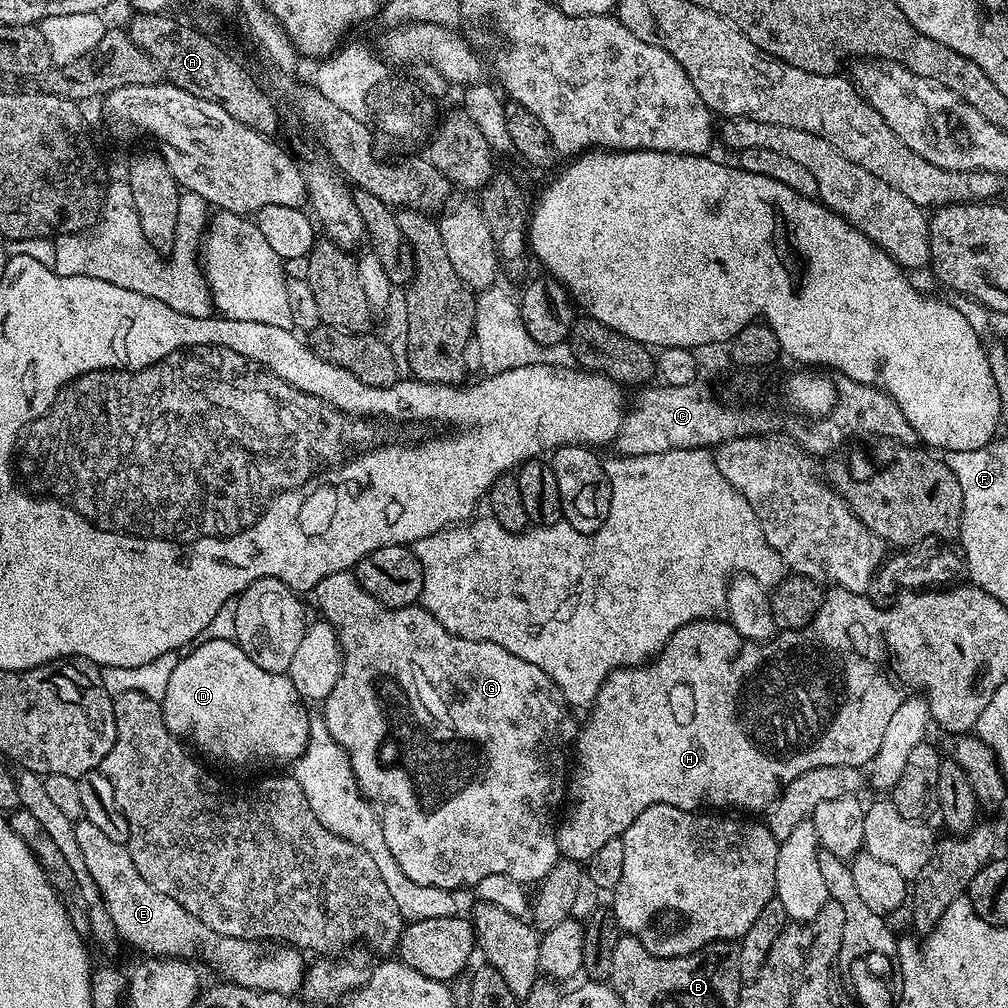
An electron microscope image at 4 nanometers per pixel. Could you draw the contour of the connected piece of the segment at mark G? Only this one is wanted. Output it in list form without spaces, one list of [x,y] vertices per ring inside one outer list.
[[[355,571],[339,572],[322,578],[322,582],[318,582],[314,589],[314,603],[322,620],[336,631],[343,656],[337,685],[322,701],[326,730],[330,730],[334,742],[338,742],[342,750],[346,750],[362,795],[378,806],[386,844],[390,846],[390,854],[394,854],[398,866],[402,866],[402,874],[406,874],[410,882],[418,882],[418,886],[453,890],[471,889],[490,874],[510,874],[510,878],[525,886],[544,880],[546,874],[554,870],[557,860],[561,859],[560,847],[556,841],[557,825],[554,820],[552,824],[552,791],[565,787],[566,773],[570,768],[570,749],[575,745],[578,735],[578,720],[576,724],[572,717],[573,709],[558,690],[556,683],[545,672],[538,670],[534,662],[526,662],[526,658],[518,658],[518,654],[510,654],[510,650],[494,642],[467,640],[450,634],[450,630],[446,630],[446,626],[442,626],[442,622],[438,622],[438,618],[434,618],[434,614],[430,614],[423,606],[382,606],[374,598],[370,598],[366,590],[362,590]]]

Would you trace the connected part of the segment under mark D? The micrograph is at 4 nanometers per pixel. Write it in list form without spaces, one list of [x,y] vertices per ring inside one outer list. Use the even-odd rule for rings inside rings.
[[[235,639],[206,642],[204,646],[199,646],[198,649],[195,649],[190,657],[180,658],[178,666],[174,666],[174,670],[168,679],[162,707],[164,709],[164,724],[171,730],[173,736],[180,737],[181,741],[187,742],[189,745],[197,744],[206,755],[213,756],[214,759],[221,760],[224,764],[233,764],[236,768],[248,768],[251,764],[256,763],[288,764],[288,766],[292,766],[295,765],[297,758],[304,753],[308,745],[310,712],[304,709],[306,707],[305,701],[301,699],[291,678],[282,672],[262,670],[262,666],[258,666],[258,662],[250,662],[250,658],[236,643]]]

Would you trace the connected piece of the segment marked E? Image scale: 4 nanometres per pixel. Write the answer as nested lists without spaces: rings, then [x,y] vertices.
[[[84,818],[76,824],[78,846],[82,846],[82,858],[88,871],[87,879],[96,883],[104,905],[110,910],[110,918],[116,931],[130,943],[141,948],[144,954],[156,958],[192,958],[195,952],[205,952],[212,964],[224,971],[225,981],[241,984],[243,988],[253,988],[259,992],[277,992],[283,996],[296,996],[304,981],[306,960],[292,946],[280,946],[273,956],[267,956],[259,943],[239,940],[229,936],[219,936],[210,926],[206,926],[194,914],[190,914],[174,898],[154,890],[134,866],[127,844],[106,838],[102,830],[91,819]]]

